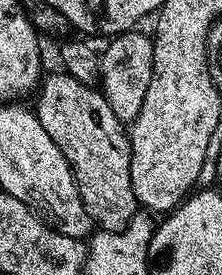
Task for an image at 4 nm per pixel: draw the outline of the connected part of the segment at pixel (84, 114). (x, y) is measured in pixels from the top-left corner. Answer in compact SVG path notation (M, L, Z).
M58 72L48 78L46 75L38 87L38 94L39 99L33 103L33 111L39 118L41 127L45 128L64 153L92 223L100 230L124 230L137 213L131 179L131 140L125 124L117 120L117 116L113 116L113 108L109 108L109 104L103 99L102 89L82 83L67 73Z

